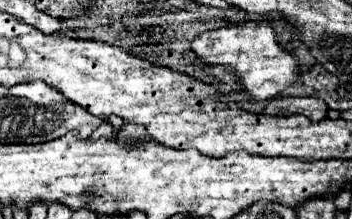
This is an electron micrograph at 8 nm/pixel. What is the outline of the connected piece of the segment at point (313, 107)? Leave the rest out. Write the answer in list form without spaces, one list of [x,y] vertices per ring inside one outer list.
[[[284,96],[274,98],[264,112],[266,114],[304,114],[310,120],[322,120],[326,118],[326,102],[316,96]]]

